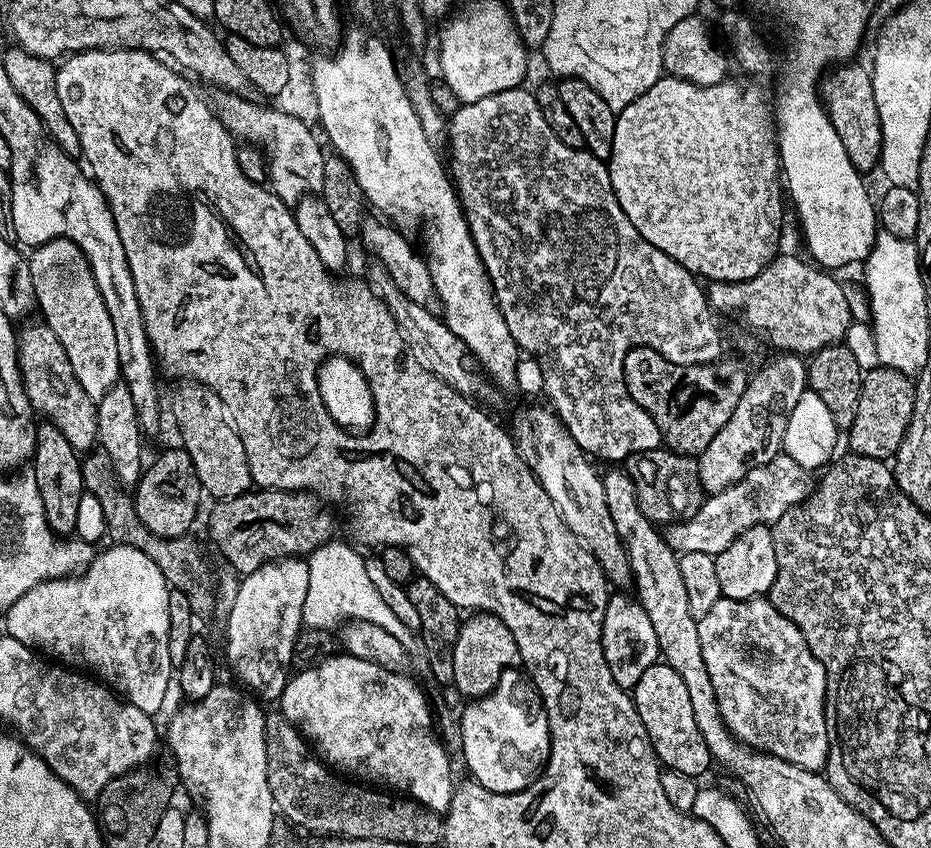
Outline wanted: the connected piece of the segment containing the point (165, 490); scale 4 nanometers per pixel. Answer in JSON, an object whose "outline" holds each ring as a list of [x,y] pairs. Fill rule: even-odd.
{"outline":[[[183,446],[175,447],[166,449],[152,465],[149,463],[141,471],[140,480],[134,489],[136,513],[142,526],[146,526],[150,534],[161,536],[164,540],[187,536],[193,531],[192,523],[196,520],[202,497],[198,474],[194,470],[194,462],[190,462],[190,454],[186,454]]]}

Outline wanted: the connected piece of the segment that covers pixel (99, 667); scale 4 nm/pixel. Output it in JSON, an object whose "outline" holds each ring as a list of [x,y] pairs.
{"outline":[[[113,543],[111,547],[105,552],[104,549],[97,551],[92,563],[79,574],[64,576],[61,580],[43,580],[38,586],[26,590],[26,594],[15,600],[3,617],[8,627],[5,629],[7,635],[37,653],[61,665],[87,670],[128,703],[138,706],[138,710],[156,714],[168,696],[168,684],[170,688],[174,680],[168,641],[170,614],[166,610],[166,581],[162,570],[158,570],[142,550],[128,544]]]}

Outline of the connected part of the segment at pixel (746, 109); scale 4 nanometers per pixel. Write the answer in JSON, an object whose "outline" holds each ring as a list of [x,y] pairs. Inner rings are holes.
{"outline":[[[667,74],[661,75],[658,82],[654,82],[654,86],[650,86],[650,90],[646,90],[646,94],[642,94],[638,98],[634,98],[634,102],[630,102],[630,106],[620,109],[616,113],[616,125],[614,126],[614,142],[612,143],[612,154],[607,161],[608,173],[610,174],[610,182],[614,194],[618,198],[618,206],[622,206],[622,214],[626,214],[626,218],[634,226],[634,230],[638,230],[638,234],[646,241],[650,242],[650,246],[654,246],[658,250],[662,250],[662,254],[666,254],[670,258],[674,258],[674,262],[678,262],[687,271],[692,273],[697,278],[703,278],[708,282],[715,282],[717,280],[726,280],[735,282],[738,280],[749,280],[758,275],[766,265],[772,260],[775,260],[778,255],[776,247],[780,244],[780,223],[784,220],[784,204],[786,208],[786,200],[782,195],[782,169],[780,167],[780,149],[776,143],[776,126],[774,123],[774,108],[768,100],[756,88],[743,88],[740,84],[731,84],[731,79],[726,78],[720,84],[714,86],[698,86],[694,82],[686,82],[677,76],[670,76]]]}

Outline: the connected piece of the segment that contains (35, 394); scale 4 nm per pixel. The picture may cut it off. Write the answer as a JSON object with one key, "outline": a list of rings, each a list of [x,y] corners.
{"outline":[[[25,323],[19,329],[16,338],[16,357],[20,363],[20,380],[24,384],[24,392],[28,395],[28,401],[32,403],[33,413],[40,412],[45,421],[58,430],[74,450],[81,454],[87,454],[97,447],[98,418],[96,417],[97,401],[82,390],[78,378],[74,378],[74,370],[66,358],[66,350],[62,350],[62,342],[58,342],[58,334],[50,330],[47,324]]]}

